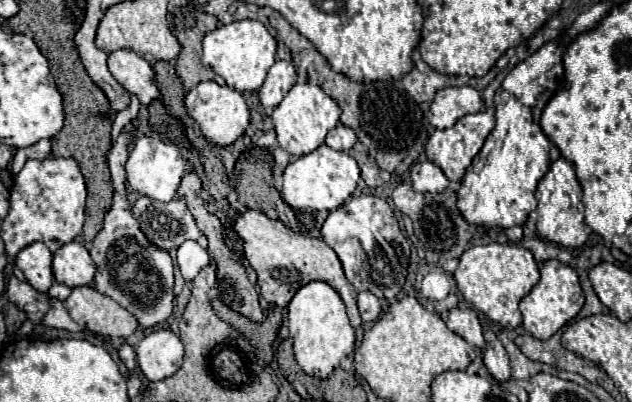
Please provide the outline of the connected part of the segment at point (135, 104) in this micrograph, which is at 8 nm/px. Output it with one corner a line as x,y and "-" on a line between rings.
130,94
130,104
128,104
128,108
116,112
116,120
112,122
112,138
116,138
116,136
120,134
120,130
138,116
138,108
140,108
138,98
136,98
134,94

